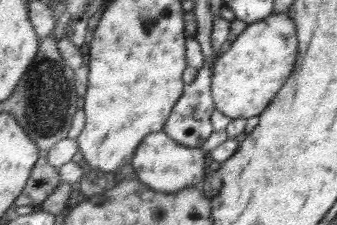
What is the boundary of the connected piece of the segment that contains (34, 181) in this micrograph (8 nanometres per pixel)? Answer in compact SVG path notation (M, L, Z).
M41 157L32 168L32 174L27 186L16 199L17 206L37 207L53 194L53 191L63 182L59 172L60 167L49 164L46 157Z

